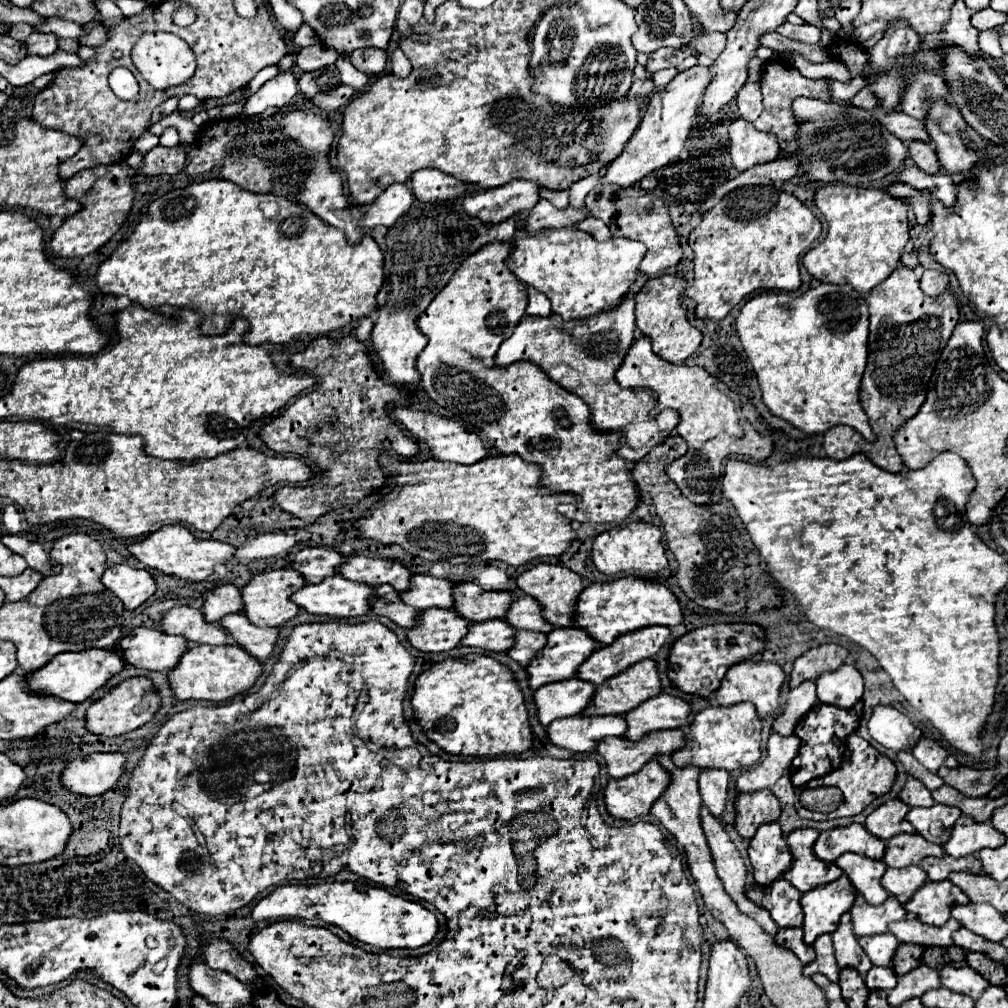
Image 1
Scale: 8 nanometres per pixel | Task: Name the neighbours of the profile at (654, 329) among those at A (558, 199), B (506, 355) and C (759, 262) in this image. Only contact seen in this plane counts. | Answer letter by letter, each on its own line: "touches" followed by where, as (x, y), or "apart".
A: apart
B: touches (634, 314)
C: touches (685, 289)

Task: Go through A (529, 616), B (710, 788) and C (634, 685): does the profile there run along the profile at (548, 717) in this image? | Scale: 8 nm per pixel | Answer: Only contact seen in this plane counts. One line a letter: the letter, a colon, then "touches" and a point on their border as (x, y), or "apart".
A: apart
B: apart
C: touches (589, 700)

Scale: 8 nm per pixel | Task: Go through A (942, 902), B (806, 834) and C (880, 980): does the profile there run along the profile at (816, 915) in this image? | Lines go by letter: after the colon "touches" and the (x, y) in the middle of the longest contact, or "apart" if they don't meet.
A: apart
B: touches (822, 885)
C: apart

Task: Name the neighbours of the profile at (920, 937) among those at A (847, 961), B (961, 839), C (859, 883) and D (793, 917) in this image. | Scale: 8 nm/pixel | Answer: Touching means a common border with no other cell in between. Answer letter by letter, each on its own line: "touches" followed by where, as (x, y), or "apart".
A: apart
B: apart
C: apart
D: apart

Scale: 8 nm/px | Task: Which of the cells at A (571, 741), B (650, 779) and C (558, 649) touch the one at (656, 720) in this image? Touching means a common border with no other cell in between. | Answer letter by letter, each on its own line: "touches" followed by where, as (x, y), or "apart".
A: touches (627, 725)
B: apart
C: apart

